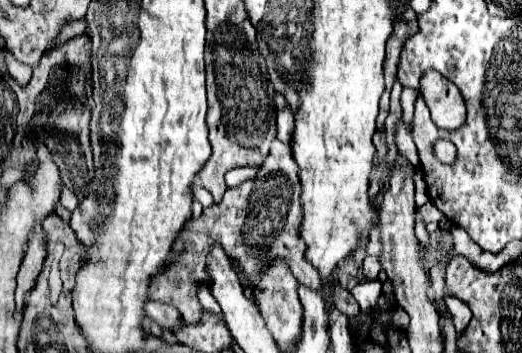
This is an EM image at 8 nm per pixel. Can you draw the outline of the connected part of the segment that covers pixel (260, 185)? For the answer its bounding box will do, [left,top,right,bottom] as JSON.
[148,140,320,324]

